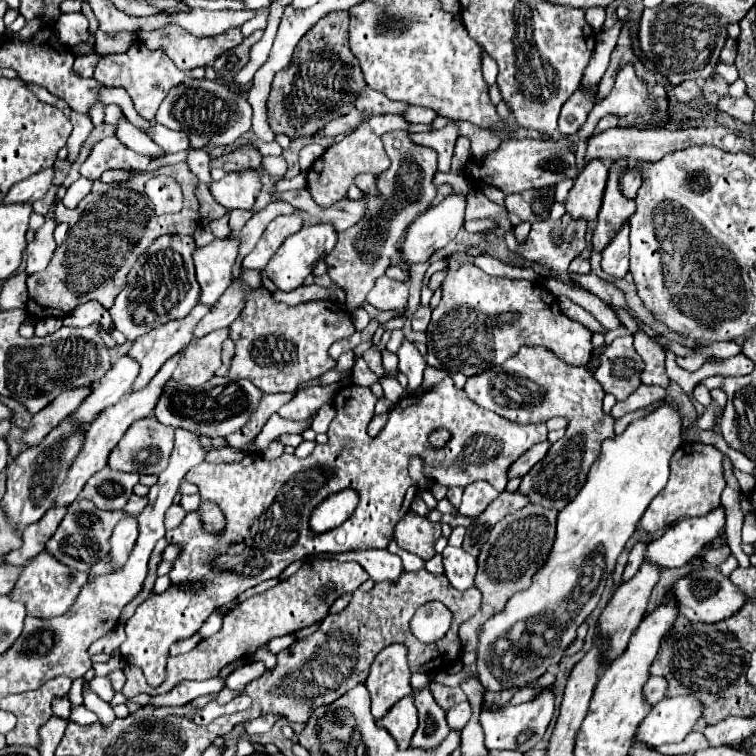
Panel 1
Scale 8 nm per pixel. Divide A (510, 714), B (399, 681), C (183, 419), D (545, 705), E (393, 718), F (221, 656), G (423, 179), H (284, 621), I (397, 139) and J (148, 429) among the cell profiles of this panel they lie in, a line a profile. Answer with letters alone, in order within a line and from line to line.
A D
B
C
E
F H
G I
J

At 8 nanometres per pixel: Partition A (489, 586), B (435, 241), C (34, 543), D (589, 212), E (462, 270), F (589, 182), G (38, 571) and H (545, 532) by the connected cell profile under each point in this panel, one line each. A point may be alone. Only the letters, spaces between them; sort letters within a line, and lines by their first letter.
A H
B
C
D F
E
G

